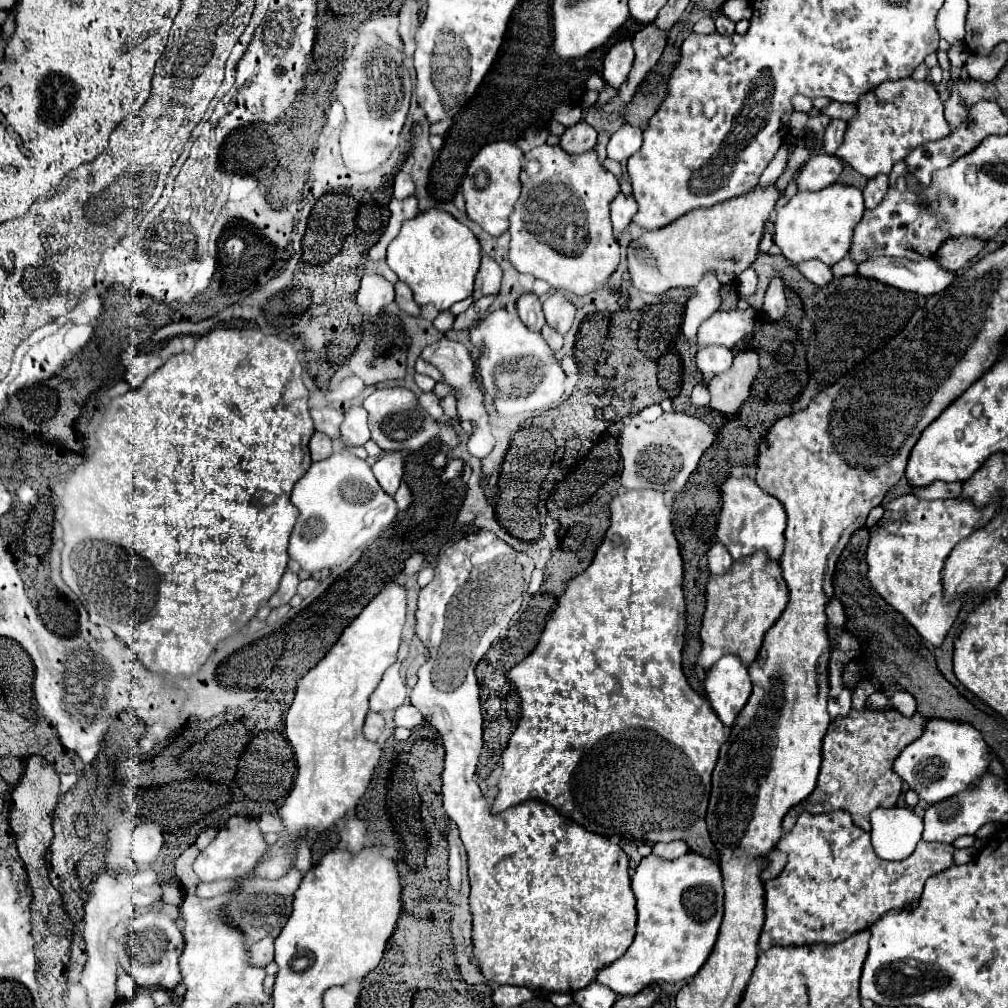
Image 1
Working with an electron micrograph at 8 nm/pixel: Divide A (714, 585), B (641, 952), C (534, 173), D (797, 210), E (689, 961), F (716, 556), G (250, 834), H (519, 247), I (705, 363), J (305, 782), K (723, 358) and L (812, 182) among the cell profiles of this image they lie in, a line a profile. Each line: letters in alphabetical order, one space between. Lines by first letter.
A
B E
C H
D
F
G
I K
J
L

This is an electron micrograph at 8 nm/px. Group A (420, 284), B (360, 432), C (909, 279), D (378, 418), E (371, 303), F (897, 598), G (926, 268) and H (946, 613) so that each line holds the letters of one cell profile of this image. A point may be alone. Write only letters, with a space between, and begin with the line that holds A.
A
B
C G
D
E
F H

